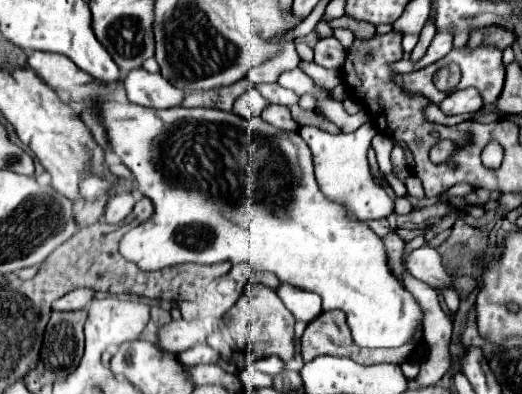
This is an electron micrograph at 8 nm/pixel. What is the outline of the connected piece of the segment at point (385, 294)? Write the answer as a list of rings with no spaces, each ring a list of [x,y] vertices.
[[[104,101],[100,105],[104,125],[108,127],[108,137],[112,143],[114,153],[120,157],[120,161],[134,173],[134,179],[138,183],[138,191],[148,197],[154,203],[154,215],[152,219],[140,223],[136,229],[128,231],[120,241],[120,253],[134,261],[144,271],[156,271],[178,263],[200,263],[200,265],[212,265],[218,261],[230,261],[230,263],[248,263],[254,271],[270,271],[280,281],[292,283],[294,287],[314,291],[322,297],[322,311],[342,309],[346,313],[348,327],[352,331],[352,339],[358,347],[402,347],[404,343],[412,343],[416,339],[416,331],[424,325],[424,311],[414,299],[414,295],[402,285],[402,281],[392,273],[388,265],[388,253],[384,247],[384,241],[364,223],[358,221],[352,213],[346,211],[346,207],[340,207],[338,203],[328,201],[316,179],[314,179],[314,167],[312,167],[312,153],[306,145],[306,141],[300,137],[300,131],[284,131],[278,129],[266,121],[258,119],[244,119],[242,115],[220,111],[220,109],[186,109],[186,107],[170,107],[170,109],[150,109],[142,105],[132,103],[116,103],[116,101]]]

